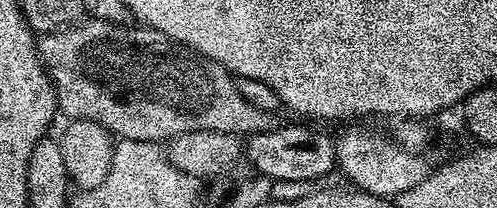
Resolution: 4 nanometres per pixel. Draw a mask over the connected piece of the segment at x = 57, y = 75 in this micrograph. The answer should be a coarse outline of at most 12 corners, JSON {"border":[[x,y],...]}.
{"border":[[85,17],[37,57],[118,140],[248,137],[274,112],[153,27]]}

